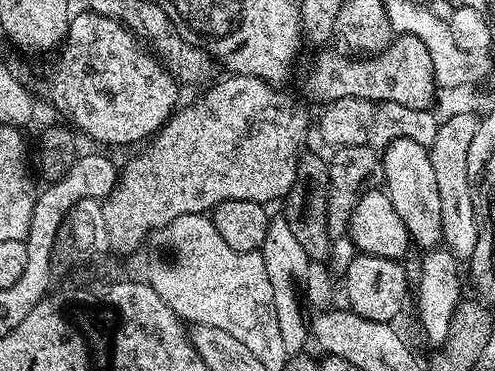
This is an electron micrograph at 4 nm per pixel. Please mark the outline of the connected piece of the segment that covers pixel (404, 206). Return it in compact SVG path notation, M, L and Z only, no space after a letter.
M398 139L381 153L383 160L383 183L393 207L405 223L410 242L422 249L438 248L443 243L441 225L441 193L437 193L437 180L433 173L433 161L428 148L417 141Z

